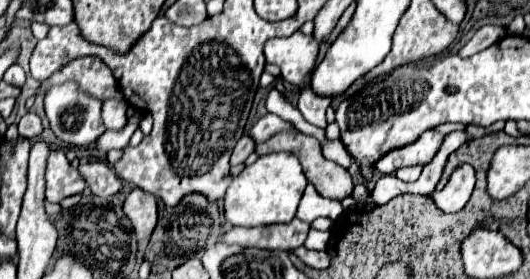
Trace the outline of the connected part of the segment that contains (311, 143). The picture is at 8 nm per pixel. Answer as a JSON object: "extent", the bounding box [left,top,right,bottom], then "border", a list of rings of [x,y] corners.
{"extent":[255,131,353,197],"border":[[[281,131],[279,135],[273,135],[271,139],[267,139],[265,143],[257,143],[255,151],[259,155],[265,155],[265,153],[271,153],[271,151],[285,151],[285,153],[293,153],[297,155],[297,159],[301,161],[301,167],[303,167],[303,173],[307,175],[309,183],[315,183],[317,191],[321,191],[321,195],[325,197],[345,197],[345,195],[351,195],[353,191],[353,181],[351,181],[351,175],[345,167],[337,165],[335,161],[329,161],[323,157],[323,151],[321,151],[321,145],[315,137],[311,135],[303,135],[299,131]]]}

